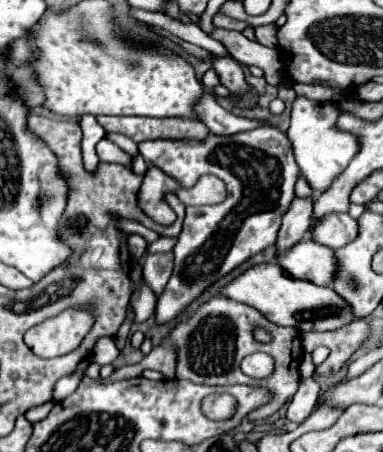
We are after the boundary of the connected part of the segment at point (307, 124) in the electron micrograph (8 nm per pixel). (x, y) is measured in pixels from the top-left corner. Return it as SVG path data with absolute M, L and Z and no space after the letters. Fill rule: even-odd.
M296 96L292 102L288 140L292 142L296 162L316 192L326 192L332 180L350 164L354 154L360 152L360 142L356 142L356 134L348 134L344 130L336 130L336 118L340 110L336 110L334 102L316 102L306 96Z

